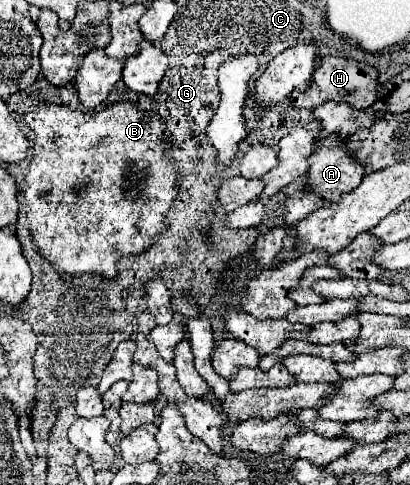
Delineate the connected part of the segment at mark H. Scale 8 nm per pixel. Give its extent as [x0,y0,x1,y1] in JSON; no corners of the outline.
[290,56,378,108]

